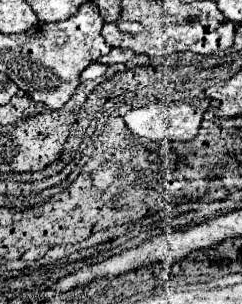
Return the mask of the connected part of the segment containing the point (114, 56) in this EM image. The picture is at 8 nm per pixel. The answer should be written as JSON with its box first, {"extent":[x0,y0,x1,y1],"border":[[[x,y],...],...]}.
{"extent":[98,49,136,65],"border":[[[110,49],[110,53],[108,53],[108,55],[104,55],[104,57],[100,57],[98,61],[100,61],[100,63],[104,63],[104,65],[116,65],[116,63],[126,63],[126,61],[130,61],[134,55],[136,55],[134,51]]]}

